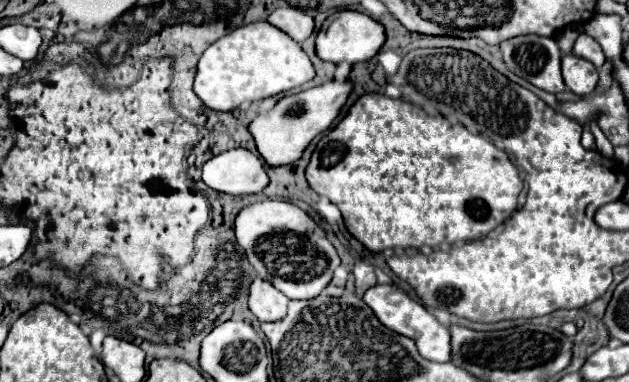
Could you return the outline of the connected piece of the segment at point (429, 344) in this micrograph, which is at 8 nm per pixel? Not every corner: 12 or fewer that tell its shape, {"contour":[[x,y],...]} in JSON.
{"contour":[[374,285],[364,301],[424,359],[450,361],[450,333],[406,291]]}

